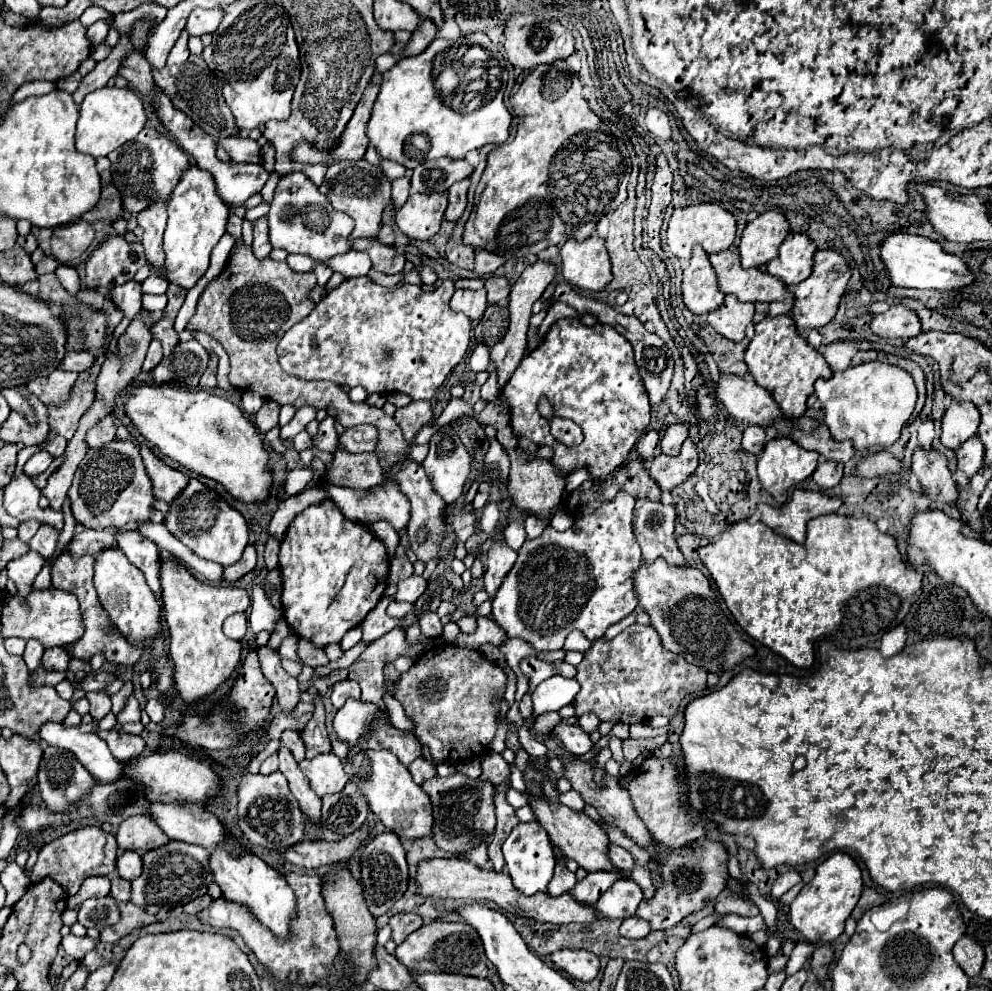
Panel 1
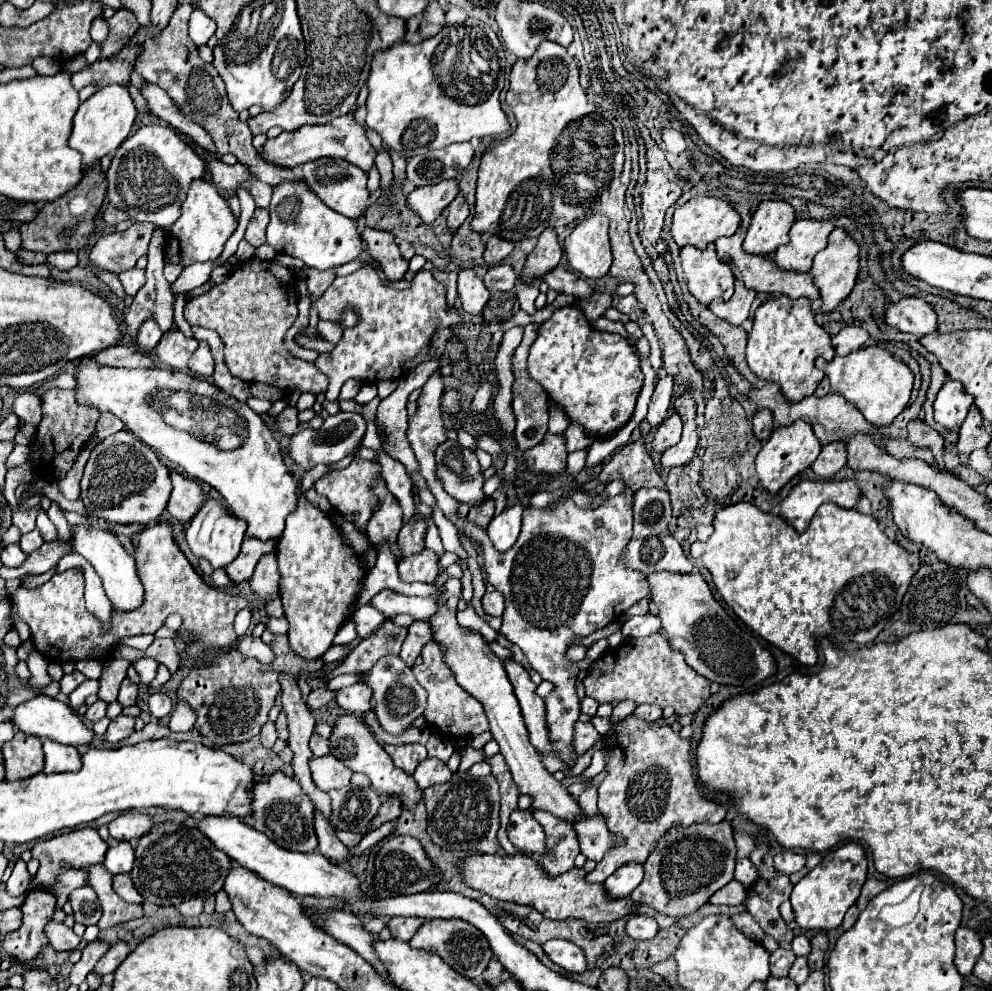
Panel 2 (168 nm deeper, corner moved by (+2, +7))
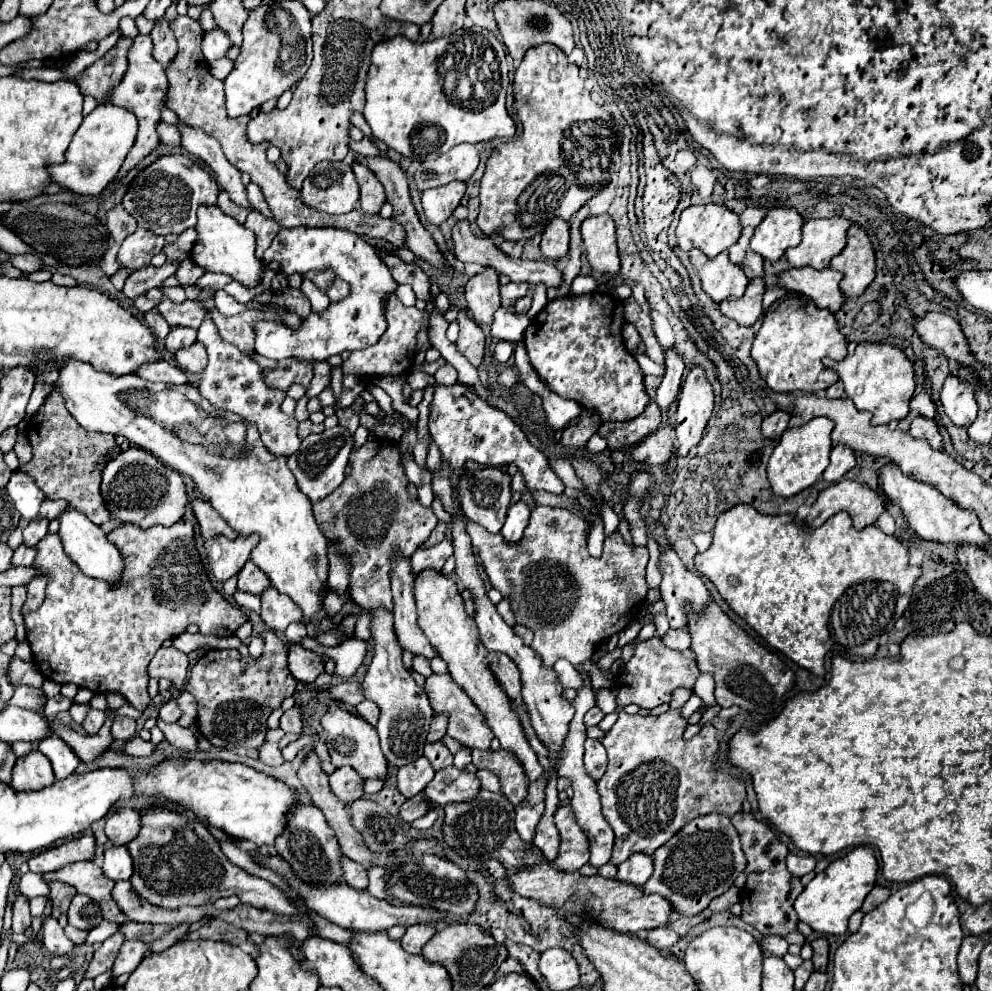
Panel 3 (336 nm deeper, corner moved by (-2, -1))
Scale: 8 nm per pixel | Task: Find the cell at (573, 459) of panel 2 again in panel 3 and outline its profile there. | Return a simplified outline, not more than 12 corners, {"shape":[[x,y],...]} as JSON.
{"shape":[[593,434],[587,442],[591,456],[601,454],[607,448],[603,436]]}

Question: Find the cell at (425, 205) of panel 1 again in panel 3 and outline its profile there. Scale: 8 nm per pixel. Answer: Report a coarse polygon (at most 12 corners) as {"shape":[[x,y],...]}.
{"shape":[[465,182],[423,192],[425,218],[439,226],[465,194]]}

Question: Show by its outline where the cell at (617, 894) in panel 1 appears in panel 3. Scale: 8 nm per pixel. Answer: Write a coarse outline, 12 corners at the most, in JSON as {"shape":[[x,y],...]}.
{"shape":[[627,858],[615,880],[643,886],[653,874],[653,858]]}

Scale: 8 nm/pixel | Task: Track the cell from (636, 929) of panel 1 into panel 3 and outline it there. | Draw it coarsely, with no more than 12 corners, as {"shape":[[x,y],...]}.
{"shape":[[669,926],[647,930],[647,942],[669,948],[679,936]]}

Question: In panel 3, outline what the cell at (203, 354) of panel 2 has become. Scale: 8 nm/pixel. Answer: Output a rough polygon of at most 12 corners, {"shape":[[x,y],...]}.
{"shape":[[195,342],[189,350],[177,352],[179,368],[191,376],[203,374],[207,354]]}

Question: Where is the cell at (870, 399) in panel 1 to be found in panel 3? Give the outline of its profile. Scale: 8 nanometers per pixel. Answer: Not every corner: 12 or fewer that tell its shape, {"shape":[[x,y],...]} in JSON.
{"shape":[[891,344],[857,346],[839,374],[871,424],[909,414],[915,374]]}

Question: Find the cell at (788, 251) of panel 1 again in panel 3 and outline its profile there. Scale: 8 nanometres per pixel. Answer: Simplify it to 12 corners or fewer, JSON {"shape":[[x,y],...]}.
{"shape":[[845,218],[805,222],[785,252],[793,268],[825,270],[845,248]]}

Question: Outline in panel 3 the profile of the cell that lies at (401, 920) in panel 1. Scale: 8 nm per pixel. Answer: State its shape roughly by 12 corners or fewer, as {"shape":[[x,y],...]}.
{"shape":[[431,924],[407,928],[401,946],[409,954],[421,954],[425,942],[435,934]]}

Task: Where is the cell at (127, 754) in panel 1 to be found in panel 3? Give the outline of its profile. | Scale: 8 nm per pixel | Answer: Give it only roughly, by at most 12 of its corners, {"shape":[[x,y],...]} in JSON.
{"shape":[[117,718],[113,738],[129,740],[135,736],[135,720]]}

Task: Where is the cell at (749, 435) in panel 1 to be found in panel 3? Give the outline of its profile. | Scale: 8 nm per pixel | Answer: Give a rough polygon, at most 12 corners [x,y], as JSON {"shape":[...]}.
{"shape":[[777,410],[763,420],[763,436],[779,440],[789,426],[789,412]]}

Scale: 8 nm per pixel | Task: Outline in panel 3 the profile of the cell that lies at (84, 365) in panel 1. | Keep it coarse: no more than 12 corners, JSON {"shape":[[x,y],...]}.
{"shape":[[167,360],[139,366],[137,376],[169,386],[191,382]]}

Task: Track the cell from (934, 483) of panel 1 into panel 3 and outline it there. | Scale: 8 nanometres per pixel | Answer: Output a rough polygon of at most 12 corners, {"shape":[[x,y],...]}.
{"shape":[[915,418],[909,434],[925,438],[931,448],[943,450],[935,420]]}

